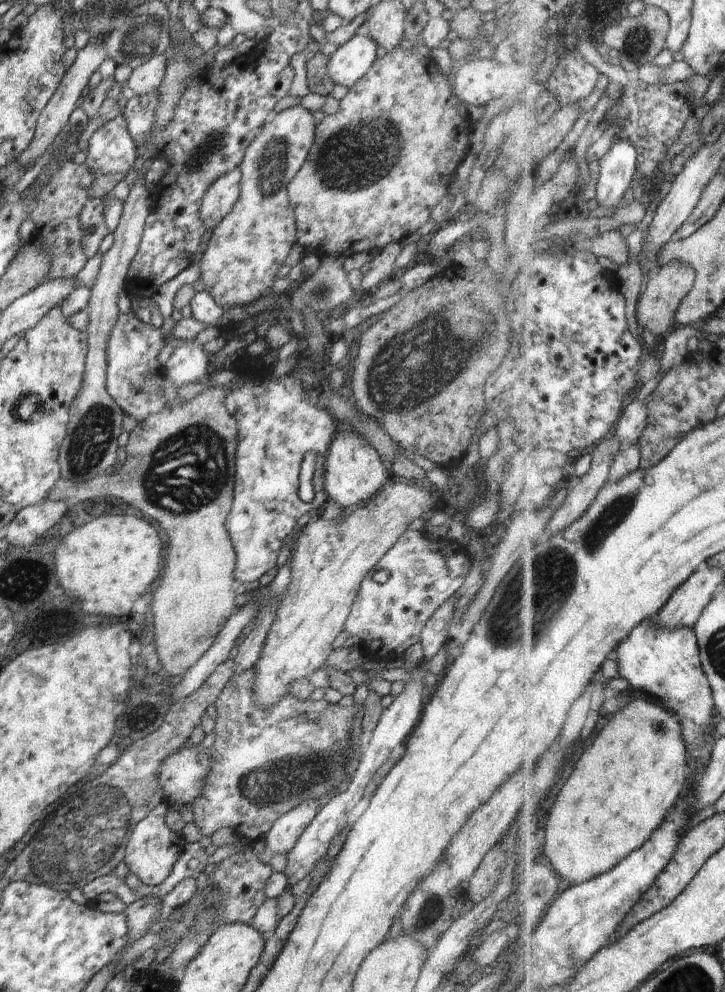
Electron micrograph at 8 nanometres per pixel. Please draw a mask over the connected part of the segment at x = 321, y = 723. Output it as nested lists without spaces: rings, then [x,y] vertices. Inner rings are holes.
[[[254,668],[234,674],[216,699],[218,716],[213,730],[214,742],[207,750],[211,769],[205,776],[201,795],[188,804],[192,807],[192,822],[201,836],[211,836],[219,828],[230,828],[248,843],[264,838],[274,822],[294,807],[334,792],[348,777],[344,769],[346,764],[357,754],[357,731],[351,728],[355,710],[324,699],[298,700],[291,694],[283,697],[274,708],[262,709],[253,698],[255,676]]]

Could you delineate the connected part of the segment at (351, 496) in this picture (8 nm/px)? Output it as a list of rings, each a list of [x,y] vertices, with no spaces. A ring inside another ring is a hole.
[[[344,427],[331,440],[323,476],[324,490],[328,498],[335,500],[346,512],[368,502],[391,477],[385,460],[356,432]]]

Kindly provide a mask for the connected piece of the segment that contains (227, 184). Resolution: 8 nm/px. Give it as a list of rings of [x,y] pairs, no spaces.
[[[239,168],[223,174],[216,179],[202,197],[199,208],[199,217],[210,232],[224,220],[231,211],[240,194],[242,173]]]

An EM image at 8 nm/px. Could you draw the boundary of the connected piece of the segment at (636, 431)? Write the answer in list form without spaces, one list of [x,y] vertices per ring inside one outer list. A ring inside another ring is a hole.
[[[634,400],[625,408],[623,419],[614,433],[623,442],[622,449],[638,443],[648,428],[651,417],[649,404],[643,400]]]

